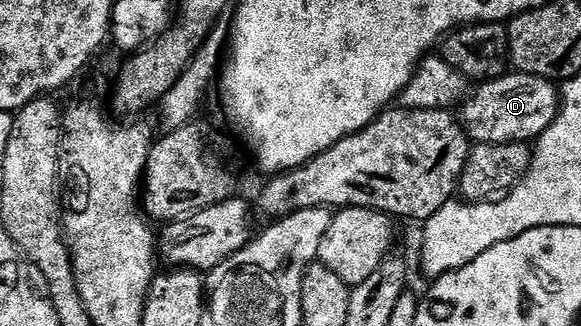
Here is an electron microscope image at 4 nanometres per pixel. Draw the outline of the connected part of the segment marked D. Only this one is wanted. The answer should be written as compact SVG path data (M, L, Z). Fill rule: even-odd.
M507 72L501 78L494 78L491 82L483 82L473 87L472 93L461 103L460 121L475 143L530 144L553 124L559 109L560 90L551 79Z

